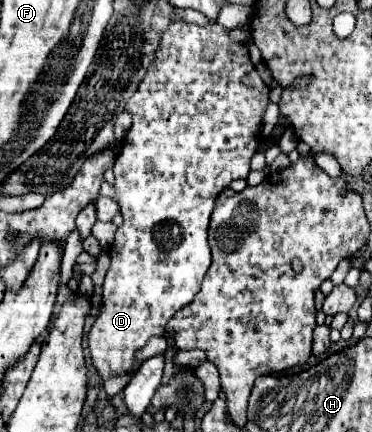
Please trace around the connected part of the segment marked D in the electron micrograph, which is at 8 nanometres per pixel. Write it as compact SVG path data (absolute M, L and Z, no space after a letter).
M175 21L175 23L169 25L169 29L165 29L165 33L159 41L159 49L155 53L155 59L149 65L149 69L147 69L147 73L141 81L141 87L135 91L135 95L125 105L125 111L131 113L133 123L131 123L131 129L127 131L127 135L123 139L123 149L121 149L121 153L115 161L115 167L113 167L113 173L117 177L115 191L117 191L117 197L121 199L121 213L123 213L125 221L117 229L115 243L113 243L111 253L109 253L111 267L109 267L109 273L105 277L105 285L103 285L103 291L105 291L103 293L103 299L105 299L103 309L99 311L99 317L95 319L95 325L91 327L91 333L89 333L91 359L93 359L93 365L95 365L95 369L99 371L99 375L103 379L107 379L111 375L117 375L117 373L127 373L131 369L133 361L135 361L135 351L141 349L149 341L149 337L153 337L153 335L163 337L167 321L179 309L189 305L193 301L193 297L199 293L201 281L203 281L203 277L205 277L209 265L211 265L211 253L209 253L209 243L207 243L207 227L209 227L209 217L211 217L211 211L213 211L215 197L225 187L229 187L229 183L233 179L245 179L247 177L251 157L259 149L259 127L261 127L261 119L263 119L263 113L265 113L267 105L269 105L269 85L255 71L255 67L249 59L247 47L229 37L229 29L225 29L219 23L209 23L209 25L201 27L201 25L189 25L189 23L183 23L183 21Z

